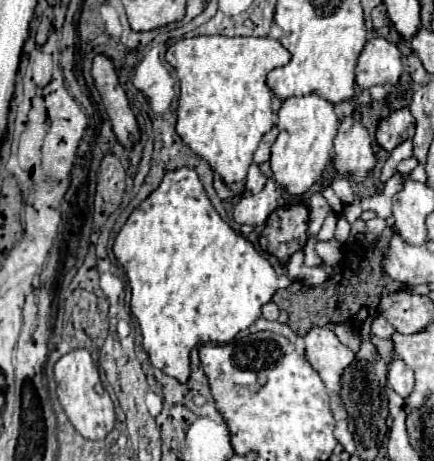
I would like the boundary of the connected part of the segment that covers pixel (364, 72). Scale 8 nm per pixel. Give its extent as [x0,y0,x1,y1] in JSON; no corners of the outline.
[356,33,404,87]

